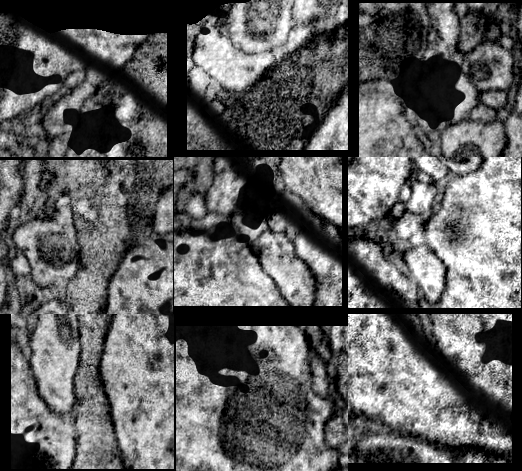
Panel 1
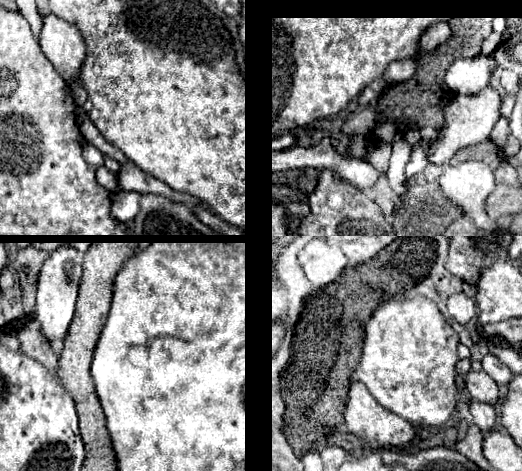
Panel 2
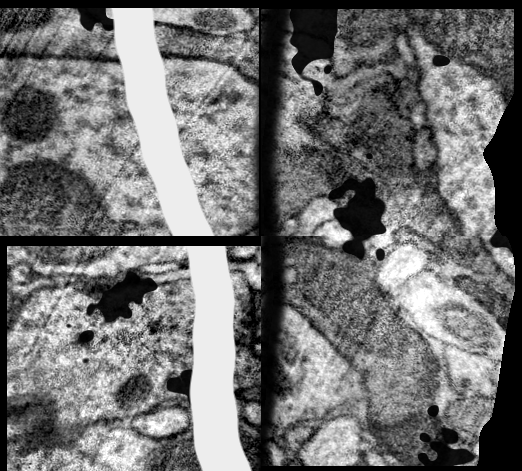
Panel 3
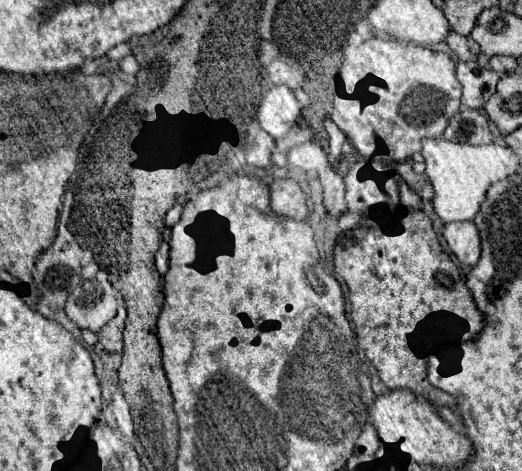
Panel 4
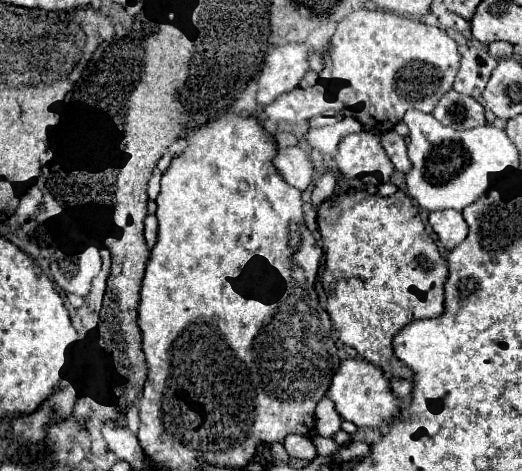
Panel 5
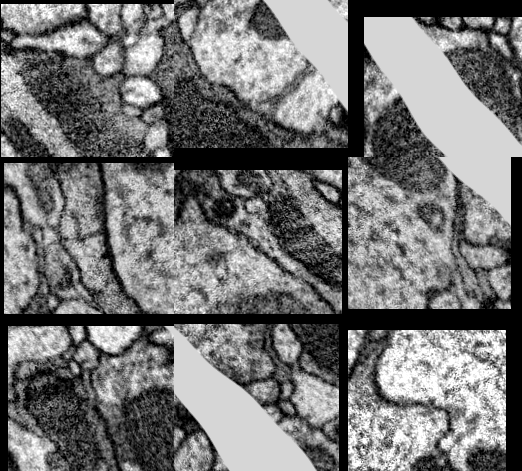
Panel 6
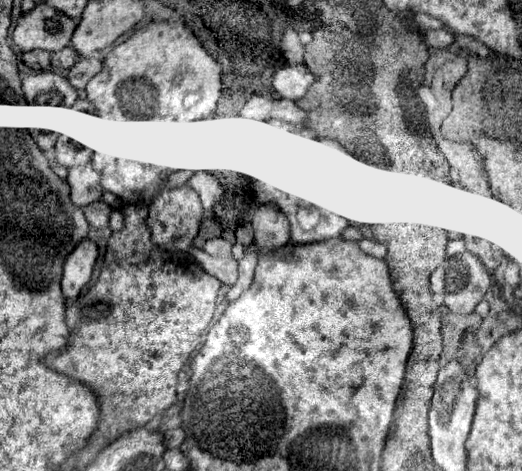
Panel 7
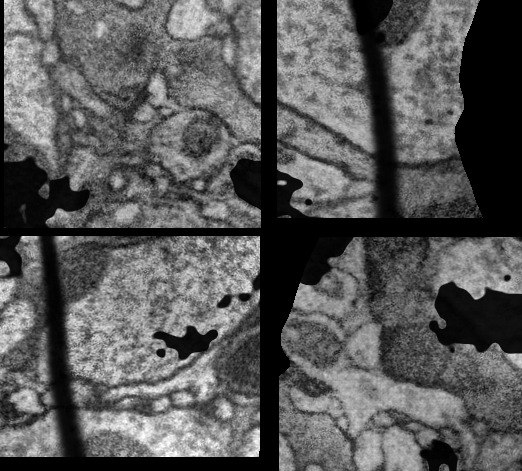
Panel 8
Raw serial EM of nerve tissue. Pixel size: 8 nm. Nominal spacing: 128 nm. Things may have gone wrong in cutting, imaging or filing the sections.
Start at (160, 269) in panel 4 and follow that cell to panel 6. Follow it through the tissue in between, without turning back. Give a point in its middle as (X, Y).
(332, 194)

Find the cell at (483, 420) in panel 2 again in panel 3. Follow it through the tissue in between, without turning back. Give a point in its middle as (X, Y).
(256, 413)

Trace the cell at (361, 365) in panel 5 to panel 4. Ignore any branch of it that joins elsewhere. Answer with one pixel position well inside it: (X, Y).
(406, 424)

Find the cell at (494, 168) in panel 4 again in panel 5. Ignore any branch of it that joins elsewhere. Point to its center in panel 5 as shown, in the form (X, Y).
(451, 170)

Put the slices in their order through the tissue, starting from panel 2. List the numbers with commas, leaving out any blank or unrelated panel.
2, 8, 1, 3, 7, 6, 4, 5

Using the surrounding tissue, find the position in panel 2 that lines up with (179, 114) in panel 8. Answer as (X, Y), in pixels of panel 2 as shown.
(373, 212)

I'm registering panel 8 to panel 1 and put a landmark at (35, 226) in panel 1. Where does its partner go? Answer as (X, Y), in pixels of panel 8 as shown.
(169, 152)

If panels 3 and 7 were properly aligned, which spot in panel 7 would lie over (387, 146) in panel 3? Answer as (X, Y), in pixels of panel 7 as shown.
(411, 64)

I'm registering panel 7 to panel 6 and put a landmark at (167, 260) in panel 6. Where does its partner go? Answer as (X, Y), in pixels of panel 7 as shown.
(356, 321)

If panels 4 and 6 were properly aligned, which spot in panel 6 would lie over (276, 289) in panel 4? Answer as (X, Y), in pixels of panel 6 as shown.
(406, 237)

